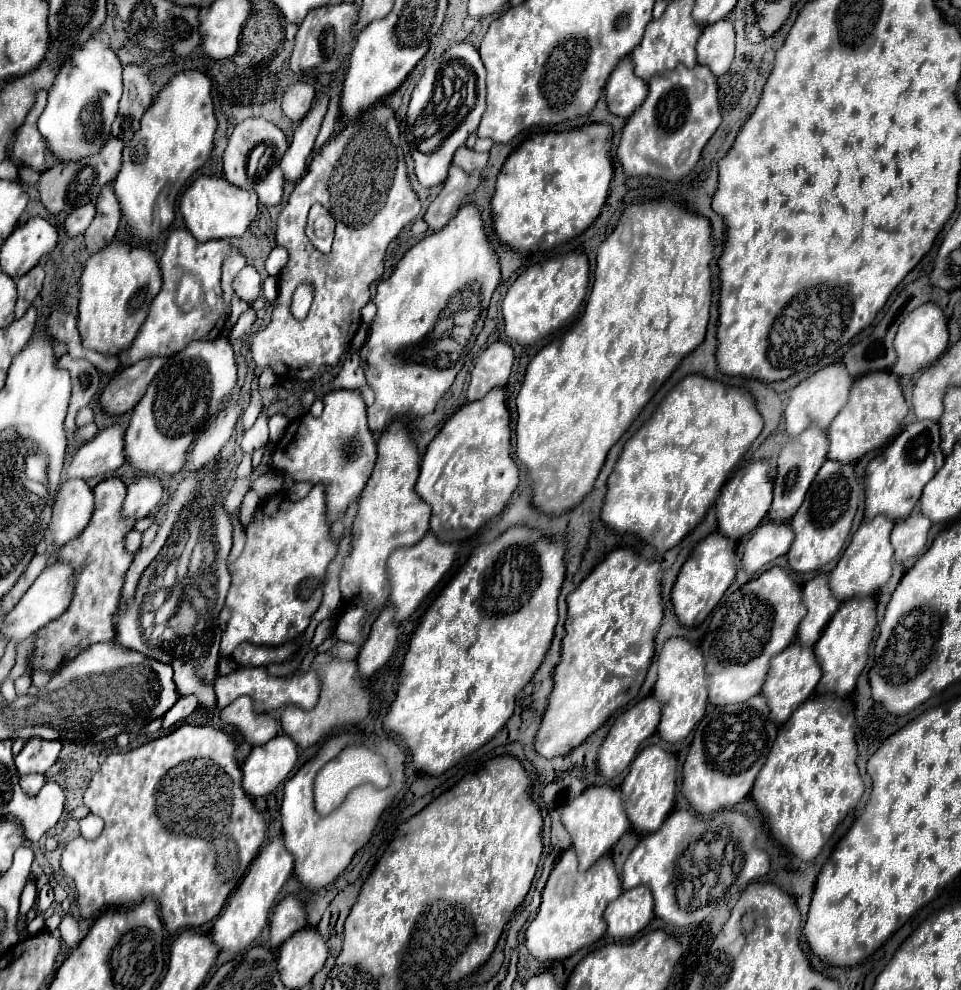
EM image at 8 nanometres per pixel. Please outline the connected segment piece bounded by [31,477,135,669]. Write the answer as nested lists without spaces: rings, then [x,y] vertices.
[[[105,479],[93,489],[95,493],[95,513],[89,521],[87,529],[75,537],[71,543],[61,547],[59,559],[75,565],[79,569],[75,597],[69,605],[69,609],[37,633],[37,649],[33,655],[33,669],[61,669],[65,663],[69,663],[77,653],[83,649],[113,639],[115,627],[113,627],[113,615],[119,605],[121,585],[125,579],[125,573],[133,561],[133,555],[125,551],[123,537],[133,529],[135,521],[123,521],[119,517],[121,503],[125,499],[127,487],[121,479]]]

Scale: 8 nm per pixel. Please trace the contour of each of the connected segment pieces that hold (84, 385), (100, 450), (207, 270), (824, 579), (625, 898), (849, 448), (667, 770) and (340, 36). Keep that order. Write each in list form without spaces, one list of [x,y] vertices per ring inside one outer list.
[[[63,355],[57,365],[67,369],[71,373],[71,381],[73,381],[69,411],[65,417],[65,429],[67,429],[67,435],[71,437],[75,433],[75,413],[81,407],[89,405],[89,401],[93,399],[93,395],[99,389],[101,375],[97,373],[97,369],[87,359],[73,359],[71,355]]]
[[[113,425],[99,431],[89,443],[81,445],[67,469],[67,479],[91,479],[117,471],[125,463],[123,435],[125,431],[119,425]]]
[[[175,229],[165,241],[165,251],[159,259],[163,287],[149,305],[145,323],[141,325],[133,345],[119,353],[121,369],[151,355],[171,357],[183,351],[191,341],[211,341],[223,333],[225,307],[221,301],[221,267],[231,245],[227,239],[199,243],[187,229]]]
[[[827,573],[817,575],[803,587],[803,603],[807,607],[807,615],[797,629],[797,639],[803,645],[815,645],[827,627],[827,621],[835,615],[835,609],[839,609],[839,599],[835,599],[829,587]]]
[[[645,885],[623,891],[605,909],[607,933],[611,937],[633,937],[653,919],[653,897]]]
[[[875,371],[875,373],[867,373],[859,377],[851,387],[849,401],[833,419],[827,431],[827,437],[829,437],[827,457],[835,461],[843,461],[843,463],[853,463],[861,459],[865,453],[881,449],[893,439],[905,415],[907,415],[907,405],[903,401],[899,375],[891,371]]]
[[[649,745],[639,751],[627,777],[623,779],[621,791],[625,797],[625,807],[633,829],[639,835],[655,833],[665,817],[671,813],[675,805],[675,789],[677,789],[677,759],[675,755],[663,751],[659,745]]]
[[[355,3],[325,5],[307,13],[295,35],[295,49],[291,55],[291,71],[299,75],[307,73],[329,73],[333,75],[349,57],[353,45],[353,27],[359,21],[359,7]]]

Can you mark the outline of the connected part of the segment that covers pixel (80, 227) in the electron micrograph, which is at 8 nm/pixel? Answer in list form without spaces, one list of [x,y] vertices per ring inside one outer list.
[[[87,203],[83,207],[77,207],[73,213],[67,215],[65,219],[65,229],[67,229],[67,235],[75,237],[75,235],[81,235],[87,231],[87,227],[91,225],[95,217],[95,205]]]

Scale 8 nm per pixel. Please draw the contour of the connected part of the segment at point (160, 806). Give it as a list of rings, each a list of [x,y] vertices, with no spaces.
[[[181,725],[179,729],[175,729],[173,733],[149,741],[133,751],[127,753],[113,753],[109,755],[103,765],[99,767],[99,771],[93,775],[93,779],[89,781],[89,787],[83,795],[83,805],[89,807],[89,813],[99,815],[105,821],[105,827],[101,831],[101,835],[93,841],[87,841],[83,837],[75,837],[73,841],[67,843],[63,855],[61,855],[61,871],[65,877],[73,879],[75,889],[77,889],[77,907],[79,907],[79,915],[83,919],[89,919],[93,913],[101,911],[107,905],[137,905],[145,899],[153,899],[159,905],[159,915],[161,921],[165,923],[167,931],[179,931],[185,927],[199,927],[205,925],[207,921],[215,919],[221,911],[221,907],[225,905],[229,893],[235,889],[235,885],[241,881],[241,877],[245,875],[249,863],[253,861],[253,857],[257,855],[263,839],[265,839],[265,821],[261,817],[261,813],[255,809],[253,801],[247,797],[247,793],[241,787],[241,769],[237,765],[235,759],[235,741],[231,735],[211,727],[211,725]]]

